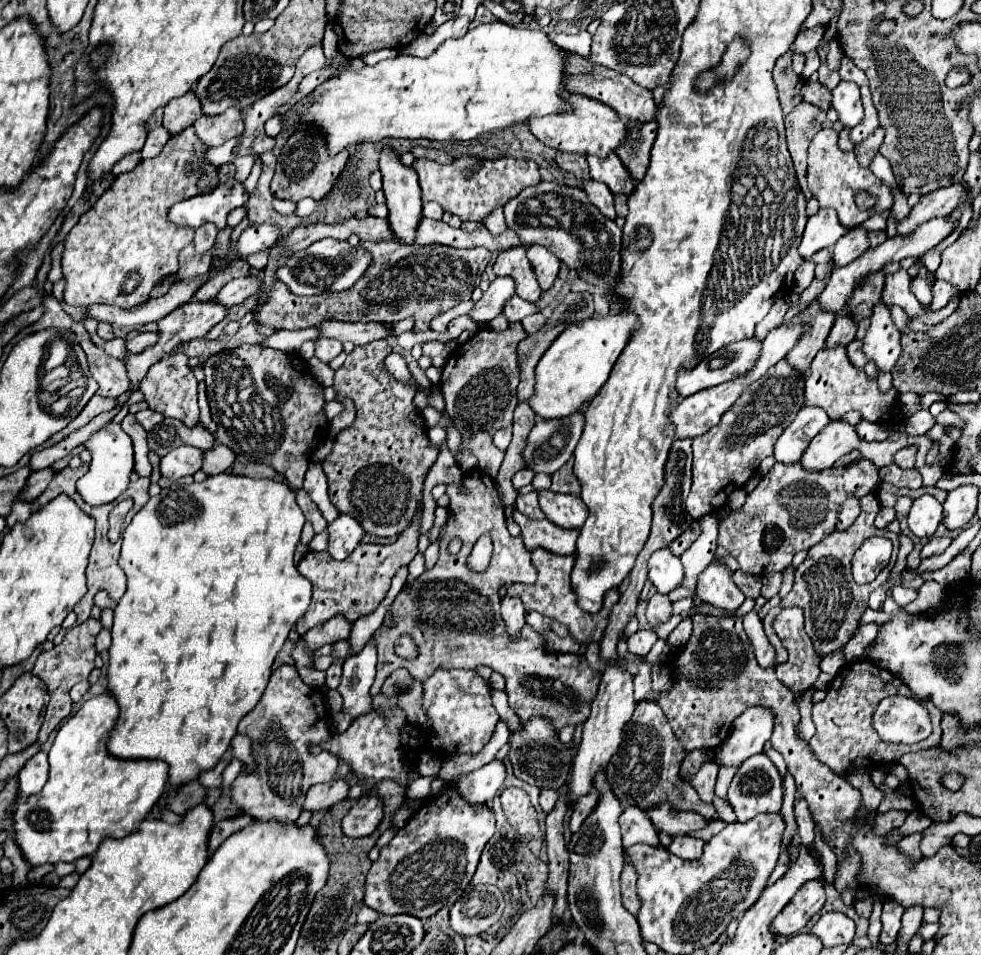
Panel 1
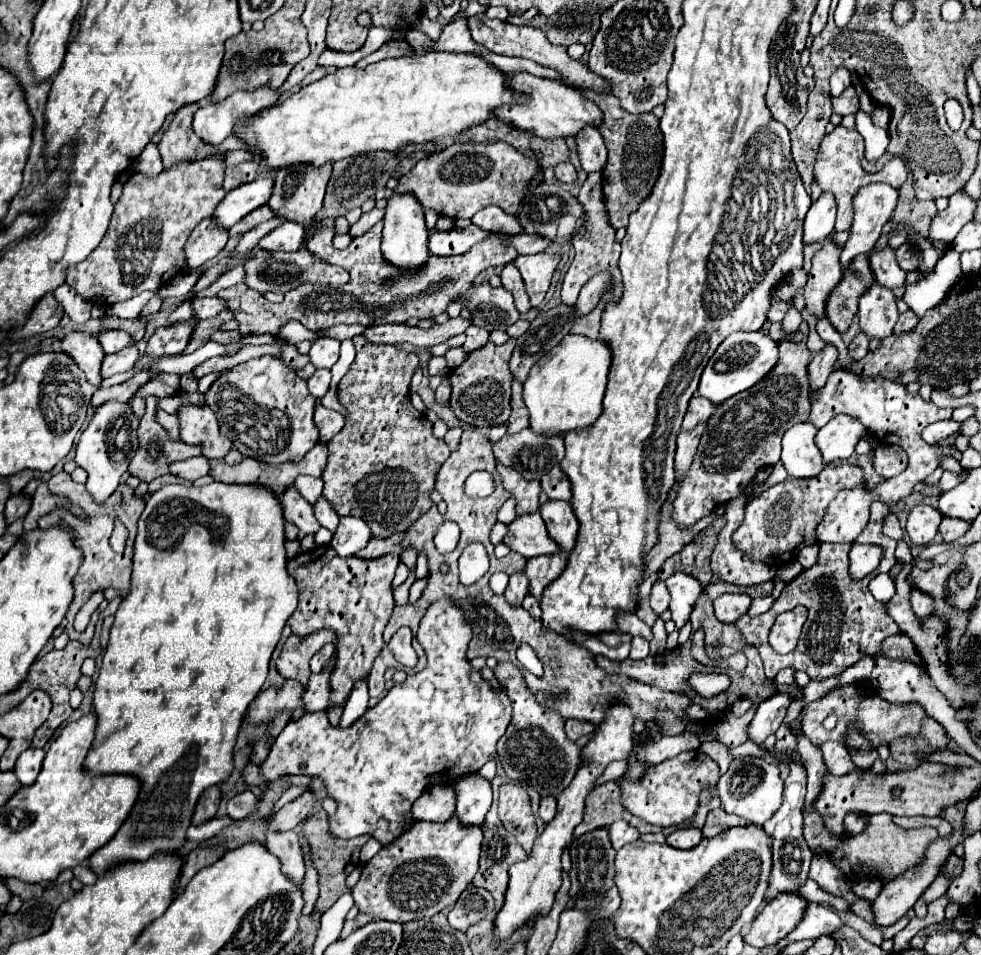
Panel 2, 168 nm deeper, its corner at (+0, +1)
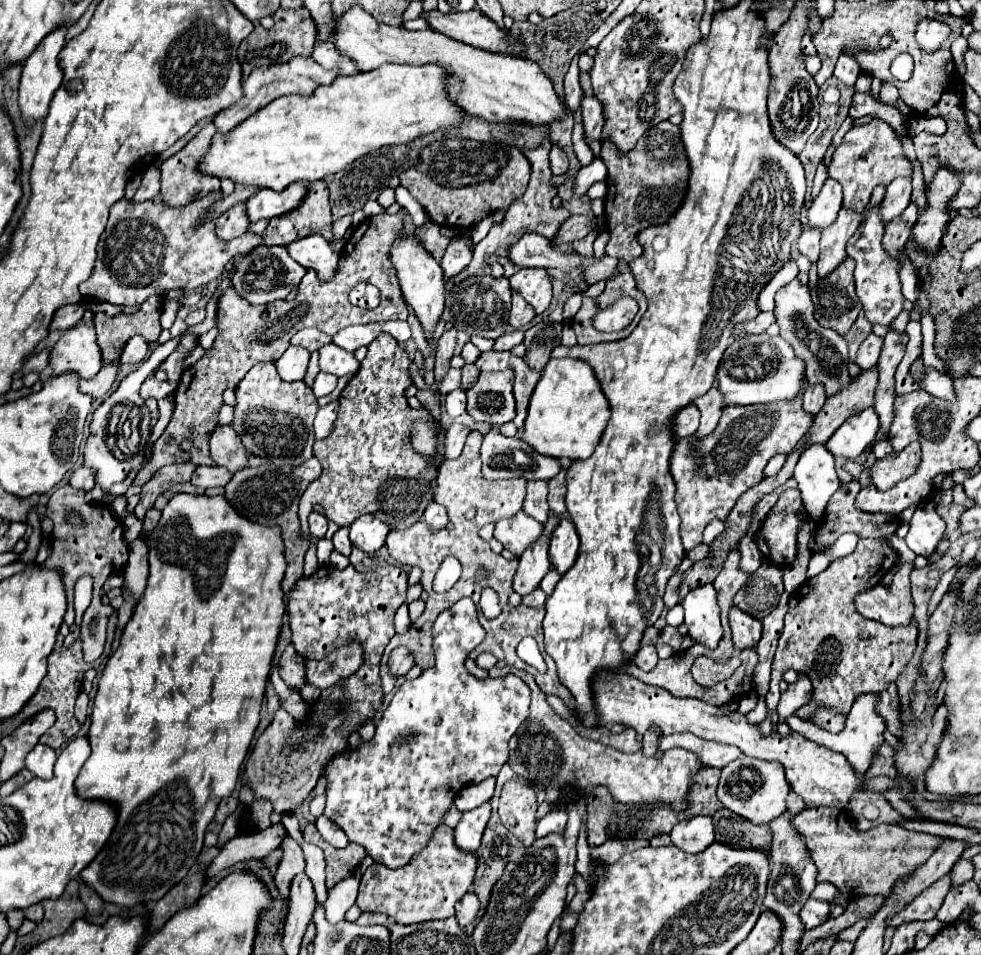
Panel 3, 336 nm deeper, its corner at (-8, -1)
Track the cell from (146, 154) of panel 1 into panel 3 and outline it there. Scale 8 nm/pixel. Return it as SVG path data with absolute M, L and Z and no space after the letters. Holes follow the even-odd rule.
M151 166L143 174L143 182L129 202L145 202L145 200L155 198L157 194L159 194L159 170L155 166Z

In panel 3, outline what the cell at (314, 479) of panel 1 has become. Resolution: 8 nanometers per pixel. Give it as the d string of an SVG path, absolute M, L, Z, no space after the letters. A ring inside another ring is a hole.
M339 528L333 536L333 546L337 552L341 552L343 556L349 556L351 554L351 542L349 542L349 534L347 534L347 528Z

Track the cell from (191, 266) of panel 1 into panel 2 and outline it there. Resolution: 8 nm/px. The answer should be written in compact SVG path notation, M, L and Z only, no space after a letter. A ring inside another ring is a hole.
M203 220L197 224L197 228L191 232L189 240L185 242L185 260L189 268L197 268L205 264L207 260L215 258L223 246L227 244L227 230L213 226L211 220Z

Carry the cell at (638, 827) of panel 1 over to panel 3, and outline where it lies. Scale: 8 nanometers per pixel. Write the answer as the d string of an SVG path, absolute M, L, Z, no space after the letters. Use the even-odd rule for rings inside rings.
M609 840L609 842L591 850L591 860L609 866L609 864L617 862L625 852L639 850L645 846L649 846L647 840Z

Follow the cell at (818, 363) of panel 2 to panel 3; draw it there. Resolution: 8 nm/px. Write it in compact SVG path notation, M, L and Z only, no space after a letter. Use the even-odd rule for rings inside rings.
M817 384L817 386L809 386L807 390L805 390L805 394L803 394L803 410L807 412L807 414L817 414L817 410L821 410L821 406L825 404L825 390L823 390L823 386L821 384Z

